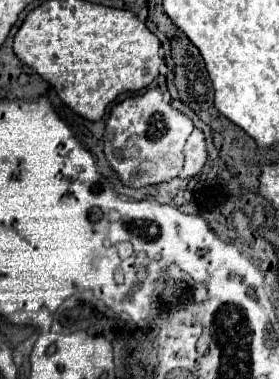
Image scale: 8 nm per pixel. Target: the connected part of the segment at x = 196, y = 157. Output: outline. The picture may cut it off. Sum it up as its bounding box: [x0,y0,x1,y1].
[180,128,208,178]

